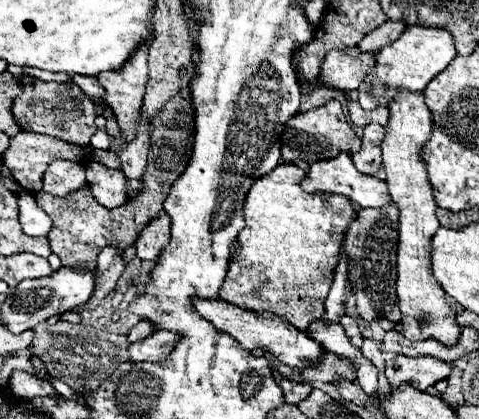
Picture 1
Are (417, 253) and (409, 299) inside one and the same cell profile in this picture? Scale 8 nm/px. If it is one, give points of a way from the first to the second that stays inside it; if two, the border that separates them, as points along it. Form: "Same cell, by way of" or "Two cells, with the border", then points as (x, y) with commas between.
Same cell, by way of (403, 256)

